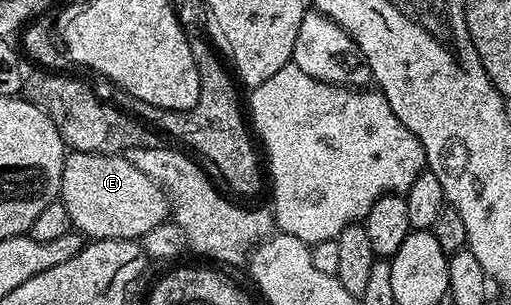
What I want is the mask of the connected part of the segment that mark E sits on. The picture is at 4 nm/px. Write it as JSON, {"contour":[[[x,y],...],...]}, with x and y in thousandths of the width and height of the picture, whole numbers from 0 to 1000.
{"contour":[[[137,495],[121,557],[117,659],[133,685],[139,734],[178,787],[270,790],[292,754],[327,728],[335,702],[325,630],[239,508]]]}

